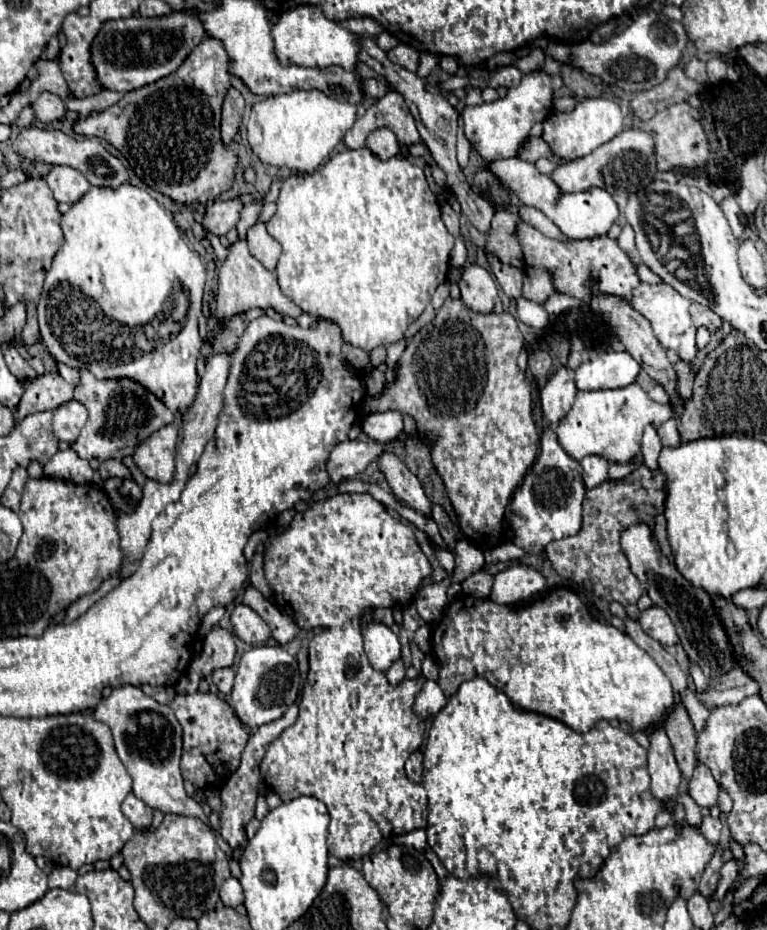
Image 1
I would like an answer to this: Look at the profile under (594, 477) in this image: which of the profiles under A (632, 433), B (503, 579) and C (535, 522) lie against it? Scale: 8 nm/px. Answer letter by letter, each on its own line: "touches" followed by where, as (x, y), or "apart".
A: touches (597, 454)
B: apart
C: touches (581, 475)

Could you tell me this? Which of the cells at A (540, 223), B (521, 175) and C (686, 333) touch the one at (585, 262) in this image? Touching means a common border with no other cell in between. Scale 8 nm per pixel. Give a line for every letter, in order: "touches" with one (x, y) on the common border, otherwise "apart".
A: touches (544, 234)
B: touches (589, 238)
C: touches (632, 290)

